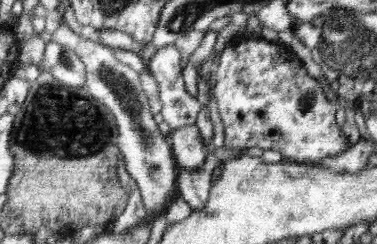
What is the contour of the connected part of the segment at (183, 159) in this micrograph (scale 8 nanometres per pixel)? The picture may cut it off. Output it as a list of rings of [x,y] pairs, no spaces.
[[[195,124],[172,130],[170,136],[172,152],[177,165],[187,171],[201,169],[209,154],[209,149],[203,143]]]

